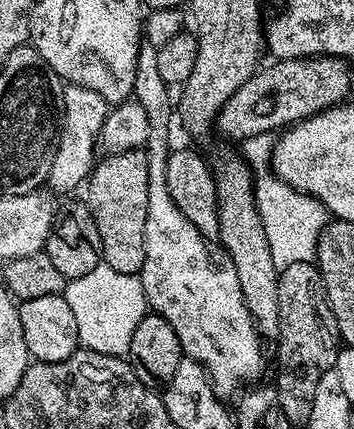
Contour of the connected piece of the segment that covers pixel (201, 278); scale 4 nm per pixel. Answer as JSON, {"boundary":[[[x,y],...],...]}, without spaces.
{"boundary":[[[139,43],[133,94],[133,99],[146,112],[151,127],[150,138],[144,145],[148,158],[148,218],[144,222],[142,285],[149,311],[164,318],[164,322],[176,330],[183,357],[200,362],[210,375],[216,394],[229,398],[243,386],[253,385],[257,381],[254,379],[265,370],[264,340],[244,302],[240,278],[236,278],[233,263],[217,264],[210,257],[207,237],[202,236],[184,214],[180,214],[180,208],[168,194],[164,182],[168,155],[165,124],[170,112],[172,116],[172,96],[170,100],[171,89],[164,78],[160,78],[160,70],[156,67],[157,53],[158,50],[150,44]]]}

